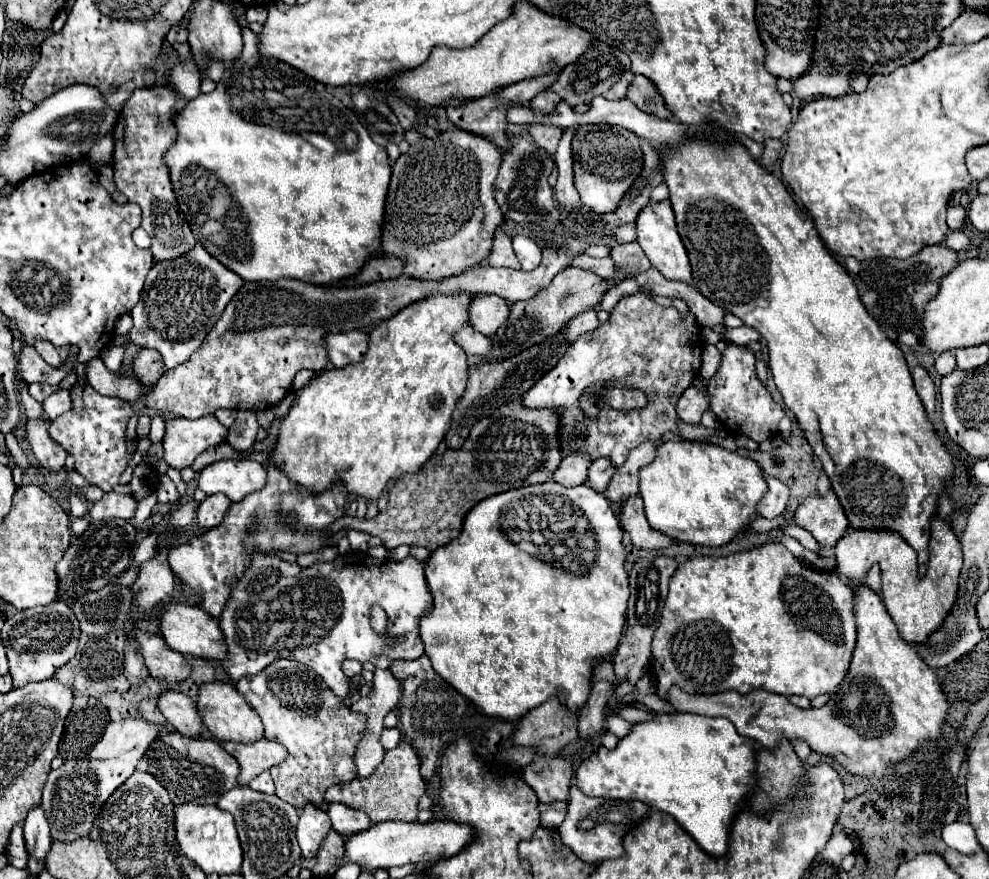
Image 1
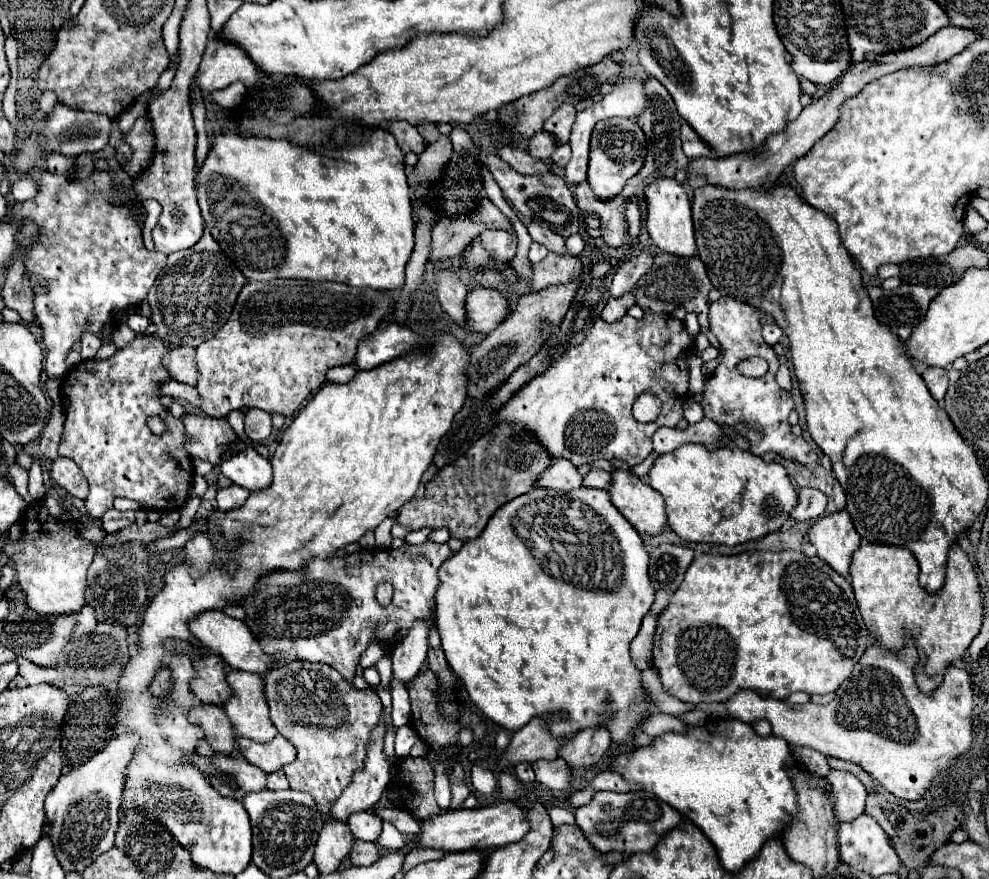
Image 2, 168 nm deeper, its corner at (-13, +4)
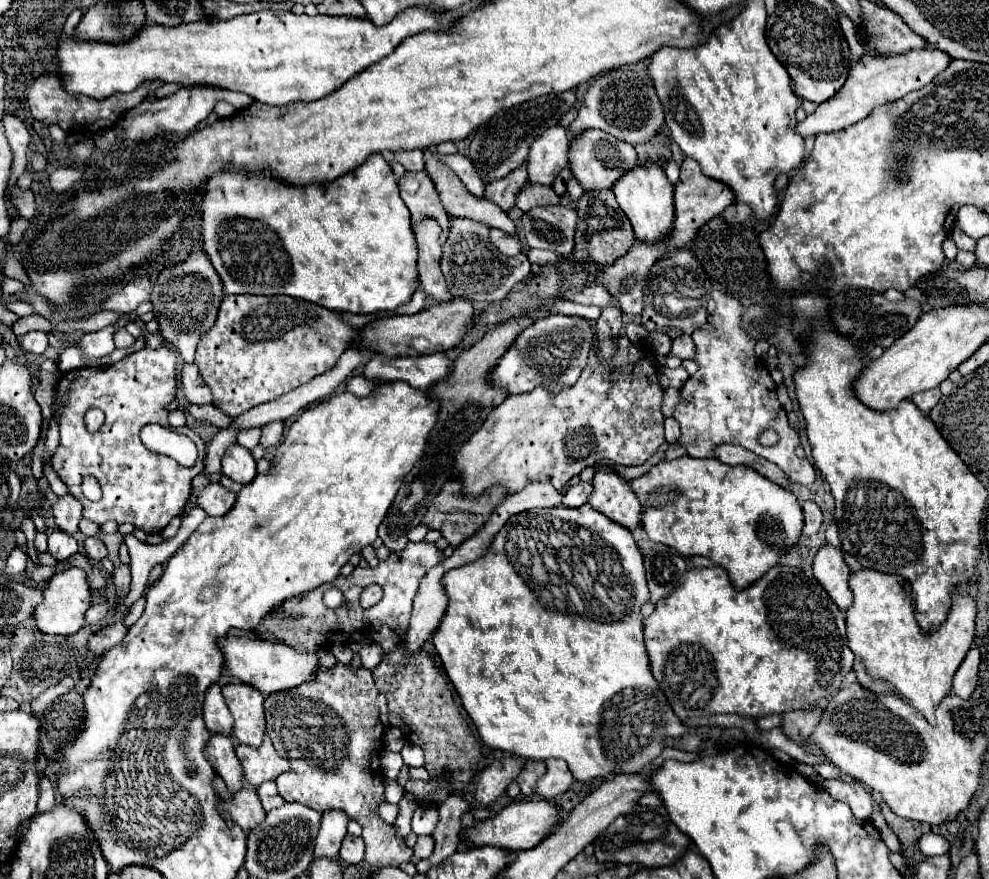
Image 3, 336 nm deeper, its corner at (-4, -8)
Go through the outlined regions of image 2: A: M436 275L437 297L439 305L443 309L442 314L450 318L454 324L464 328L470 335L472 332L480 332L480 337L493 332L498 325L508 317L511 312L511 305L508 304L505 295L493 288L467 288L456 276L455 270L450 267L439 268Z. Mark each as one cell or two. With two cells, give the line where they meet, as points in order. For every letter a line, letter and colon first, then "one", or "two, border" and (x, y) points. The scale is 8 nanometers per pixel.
A: two, border (469, 289), (465, 295), (464, 303), (466, 329)

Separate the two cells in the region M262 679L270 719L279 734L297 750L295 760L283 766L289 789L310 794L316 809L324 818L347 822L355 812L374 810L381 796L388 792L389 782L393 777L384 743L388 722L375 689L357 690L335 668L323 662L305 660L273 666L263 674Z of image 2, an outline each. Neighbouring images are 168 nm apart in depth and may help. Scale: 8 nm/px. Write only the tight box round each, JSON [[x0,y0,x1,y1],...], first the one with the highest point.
[[262,660,383,818],[329,711,393,822]]

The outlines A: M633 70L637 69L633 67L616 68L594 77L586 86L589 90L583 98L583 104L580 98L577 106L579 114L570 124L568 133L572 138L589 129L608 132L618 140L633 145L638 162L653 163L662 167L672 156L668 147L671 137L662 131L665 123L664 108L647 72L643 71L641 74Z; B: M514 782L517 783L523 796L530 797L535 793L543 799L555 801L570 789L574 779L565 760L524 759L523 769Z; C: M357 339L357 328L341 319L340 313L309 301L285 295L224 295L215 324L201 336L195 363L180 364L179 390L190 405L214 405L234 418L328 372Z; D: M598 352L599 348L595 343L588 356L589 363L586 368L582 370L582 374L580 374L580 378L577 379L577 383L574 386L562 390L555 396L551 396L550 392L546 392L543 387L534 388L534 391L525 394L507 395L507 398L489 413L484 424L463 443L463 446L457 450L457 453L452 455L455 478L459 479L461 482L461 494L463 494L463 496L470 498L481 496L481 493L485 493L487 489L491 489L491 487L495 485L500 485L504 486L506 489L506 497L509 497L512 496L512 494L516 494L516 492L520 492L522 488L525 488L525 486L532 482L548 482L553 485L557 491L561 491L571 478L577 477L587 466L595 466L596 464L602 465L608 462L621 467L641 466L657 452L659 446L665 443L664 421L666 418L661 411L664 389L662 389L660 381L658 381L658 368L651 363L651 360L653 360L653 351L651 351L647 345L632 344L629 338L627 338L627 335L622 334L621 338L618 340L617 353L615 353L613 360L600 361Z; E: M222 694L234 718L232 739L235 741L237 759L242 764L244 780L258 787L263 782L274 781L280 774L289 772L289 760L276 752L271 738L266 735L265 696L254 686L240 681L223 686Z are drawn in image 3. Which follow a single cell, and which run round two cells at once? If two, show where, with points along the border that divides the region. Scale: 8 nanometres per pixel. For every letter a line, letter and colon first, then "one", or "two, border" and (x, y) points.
A: two, border (661, 131), (647, 142), (634, 146)
B: two, border (545, 761), (545, 771), (535, 782), (535, 792)
C: two, border (194, 364), (209, 388), (214, 404)
D: one
E: two, border (265, 734), (261, 743), (256, 747), (240, 742), (235, 744)

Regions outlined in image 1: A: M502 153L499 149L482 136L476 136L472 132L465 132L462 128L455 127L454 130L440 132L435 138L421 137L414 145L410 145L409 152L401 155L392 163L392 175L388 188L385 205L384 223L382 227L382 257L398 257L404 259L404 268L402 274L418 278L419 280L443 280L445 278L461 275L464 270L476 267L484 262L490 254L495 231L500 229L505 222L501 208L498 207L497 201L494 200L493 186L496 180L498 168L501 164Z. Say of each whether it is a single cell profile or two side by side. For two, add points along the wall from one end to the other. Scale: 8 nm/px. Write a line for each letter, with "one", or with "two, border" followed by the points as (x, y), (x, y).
A: one

